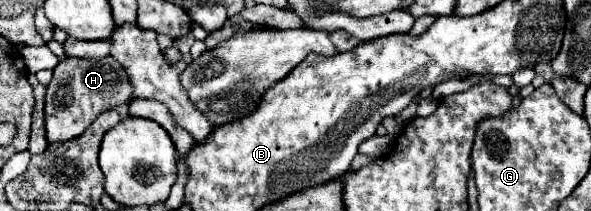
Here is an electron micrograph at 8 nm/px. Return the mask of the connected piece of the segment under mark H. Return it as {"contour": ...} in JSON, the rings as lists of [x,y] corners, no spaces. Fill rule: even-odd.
{"contour":[[[111,56],[101,60],[67,58],[59,62],[53,70],[53,80],[45,94],[45,138],[49,144],[65,142],[81,136],[87,126],[105,110],[115,108],[131,98],[131,84],[117,60]]]}

